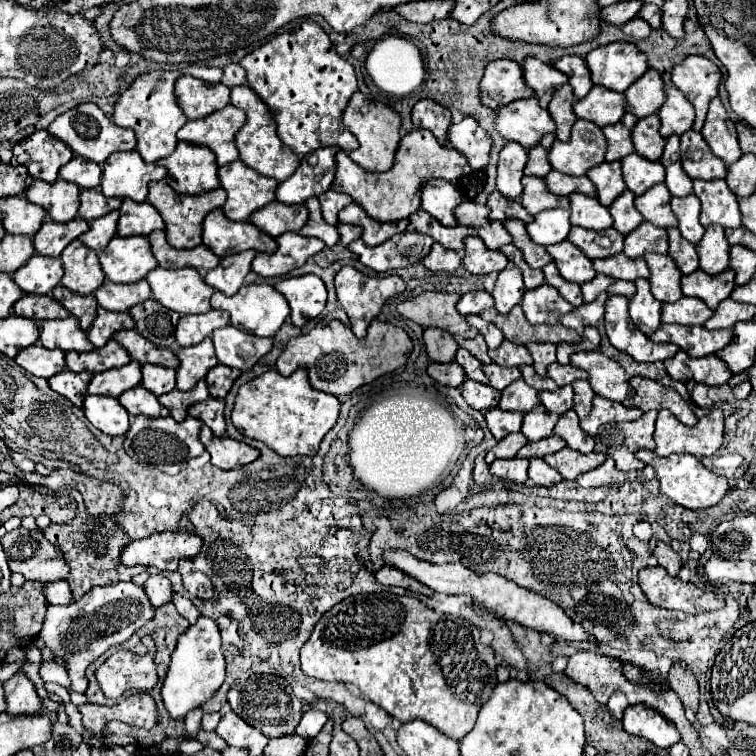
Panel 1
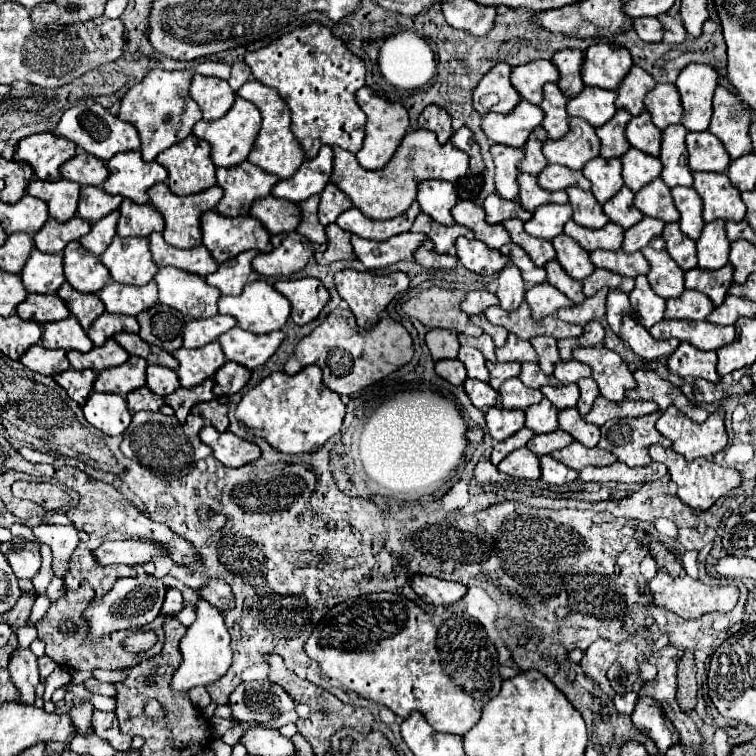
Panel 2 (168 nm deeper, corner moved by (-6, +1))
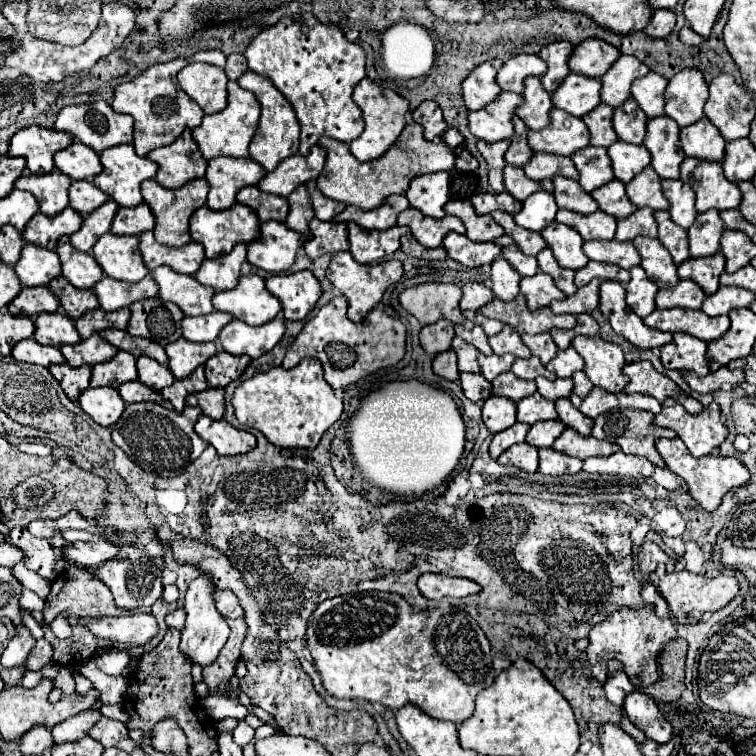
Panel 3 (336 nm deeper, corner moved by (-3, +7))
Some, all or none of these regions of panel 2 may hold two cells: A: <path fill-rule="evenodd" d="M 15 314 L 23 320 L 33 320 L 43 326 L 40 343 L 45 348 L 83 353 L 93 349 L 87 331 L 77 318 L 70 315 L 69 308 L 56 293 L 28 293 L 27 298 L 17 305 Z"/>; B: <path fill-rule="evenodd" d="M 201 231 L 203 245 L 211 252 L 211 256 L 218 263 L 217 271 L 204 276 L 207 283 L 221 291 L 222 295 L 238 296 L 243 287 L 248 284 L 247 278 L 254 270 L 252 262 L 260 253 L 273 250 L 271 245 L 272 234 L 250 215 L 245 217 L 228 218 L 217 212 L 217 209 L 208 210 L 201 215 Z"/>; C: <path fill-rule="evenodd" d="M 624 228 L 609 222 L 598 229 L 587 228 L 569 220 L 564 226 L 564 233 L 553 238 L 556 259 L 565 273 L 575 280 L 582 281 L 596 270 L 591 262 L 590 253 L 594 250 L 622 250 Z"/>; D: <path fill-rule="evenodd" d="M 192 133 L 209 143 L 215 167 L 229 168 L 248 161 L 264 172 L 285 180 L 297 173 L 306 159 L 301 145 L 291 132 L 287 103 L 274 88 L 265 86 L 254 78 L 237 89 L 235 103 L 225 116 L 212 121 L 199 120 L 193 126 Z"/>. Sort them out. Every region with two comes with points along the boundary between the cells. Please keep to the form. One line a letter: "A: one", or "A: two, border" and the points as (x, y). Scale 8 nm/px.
A: two, border (70, 315), (63, 319), (49, 321), (43, 326)
B: two, border (260, 252), (253, 248), (247, 249), (218, 264)
C: two, border (563, 233), (569, 235), (590, 252)
D: two, border (236, 95), (250, 101), (261, 117), (260, 127), (247, 154), (247, 160)

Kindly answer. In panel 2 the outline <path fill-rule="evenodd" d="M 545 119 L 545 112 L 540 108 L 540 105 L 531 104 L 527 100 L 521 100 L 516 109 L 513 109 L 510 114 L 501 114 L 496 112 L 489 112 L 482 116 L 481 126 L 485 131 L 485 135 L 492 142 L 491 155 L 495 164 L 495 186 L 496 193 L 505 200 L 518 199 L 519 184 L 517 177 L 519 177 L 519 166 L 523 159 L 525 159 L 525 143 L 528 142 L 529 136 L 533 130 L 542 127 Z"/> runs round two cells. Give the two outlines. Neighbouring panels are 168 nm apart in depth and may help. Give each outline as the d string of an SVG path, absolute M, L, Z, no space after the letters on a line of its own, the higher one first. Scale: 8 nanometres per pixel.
M521 100L510 114L489 112L482 116L481 126L490 142L524 150L533 130L542 127L545 112L540 105Z
M492 143L490 149L496 168L494 177L496 193L505 200L518 199L520 190L517 177L520 173L520 163L525 159L524 151L506 144L495 143Z

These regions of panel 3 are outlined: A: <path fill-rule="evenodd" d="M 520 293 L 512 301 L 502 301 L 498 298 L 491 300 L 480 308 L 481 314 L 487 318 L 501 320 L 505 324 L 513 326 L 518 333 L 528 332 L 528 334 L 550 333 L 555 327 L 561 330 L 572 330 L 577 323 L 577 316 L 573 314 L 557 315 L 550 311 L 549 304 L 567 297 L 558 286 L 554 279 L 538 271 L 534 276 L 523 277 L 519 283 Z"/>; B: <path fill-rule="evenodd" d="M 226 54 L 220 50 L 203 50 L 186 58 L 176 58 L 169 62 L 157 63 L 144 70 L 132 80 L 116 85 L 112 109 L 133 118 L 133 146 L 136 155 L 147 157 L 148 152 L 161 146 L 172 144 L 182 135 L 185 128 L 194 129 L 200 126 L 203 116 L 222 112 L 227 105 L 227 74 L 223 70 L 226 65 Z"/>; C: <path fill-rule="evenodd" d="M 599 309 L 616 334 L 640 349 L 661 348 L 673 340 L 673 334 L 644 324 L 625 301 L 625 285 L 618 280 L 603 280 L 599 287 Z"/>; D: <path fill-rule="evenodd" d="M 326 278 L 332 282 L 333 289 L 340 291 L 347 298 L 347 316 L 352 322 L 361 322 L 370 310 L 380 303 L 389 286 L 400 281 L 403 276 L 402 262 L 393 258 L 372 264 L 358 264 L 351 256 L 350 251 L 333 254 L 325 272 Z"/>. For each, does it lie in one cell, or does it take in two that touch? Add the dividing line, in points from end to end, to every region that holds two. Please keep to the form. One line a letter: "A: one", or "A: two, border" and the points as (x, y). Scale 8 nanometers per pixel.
A: two, border (520, 292), (530, 309), (543, 306), (548, 307)
B: two, border (222, 68), (212, 63), (191, 62), (176, 75), (177, 83), (181, 89), (205, 114)
C: one
D: one

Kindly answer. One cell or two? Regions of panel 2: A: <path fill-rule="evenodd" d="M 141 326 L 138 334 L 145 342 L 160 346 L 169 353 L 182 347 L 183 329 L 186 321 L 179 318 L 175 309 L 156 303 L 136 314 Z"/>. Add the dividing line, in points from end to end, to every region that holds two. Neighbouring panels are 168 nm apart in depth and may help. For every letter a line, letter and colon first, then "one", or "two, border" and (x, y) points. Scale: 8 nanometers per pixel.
A: one

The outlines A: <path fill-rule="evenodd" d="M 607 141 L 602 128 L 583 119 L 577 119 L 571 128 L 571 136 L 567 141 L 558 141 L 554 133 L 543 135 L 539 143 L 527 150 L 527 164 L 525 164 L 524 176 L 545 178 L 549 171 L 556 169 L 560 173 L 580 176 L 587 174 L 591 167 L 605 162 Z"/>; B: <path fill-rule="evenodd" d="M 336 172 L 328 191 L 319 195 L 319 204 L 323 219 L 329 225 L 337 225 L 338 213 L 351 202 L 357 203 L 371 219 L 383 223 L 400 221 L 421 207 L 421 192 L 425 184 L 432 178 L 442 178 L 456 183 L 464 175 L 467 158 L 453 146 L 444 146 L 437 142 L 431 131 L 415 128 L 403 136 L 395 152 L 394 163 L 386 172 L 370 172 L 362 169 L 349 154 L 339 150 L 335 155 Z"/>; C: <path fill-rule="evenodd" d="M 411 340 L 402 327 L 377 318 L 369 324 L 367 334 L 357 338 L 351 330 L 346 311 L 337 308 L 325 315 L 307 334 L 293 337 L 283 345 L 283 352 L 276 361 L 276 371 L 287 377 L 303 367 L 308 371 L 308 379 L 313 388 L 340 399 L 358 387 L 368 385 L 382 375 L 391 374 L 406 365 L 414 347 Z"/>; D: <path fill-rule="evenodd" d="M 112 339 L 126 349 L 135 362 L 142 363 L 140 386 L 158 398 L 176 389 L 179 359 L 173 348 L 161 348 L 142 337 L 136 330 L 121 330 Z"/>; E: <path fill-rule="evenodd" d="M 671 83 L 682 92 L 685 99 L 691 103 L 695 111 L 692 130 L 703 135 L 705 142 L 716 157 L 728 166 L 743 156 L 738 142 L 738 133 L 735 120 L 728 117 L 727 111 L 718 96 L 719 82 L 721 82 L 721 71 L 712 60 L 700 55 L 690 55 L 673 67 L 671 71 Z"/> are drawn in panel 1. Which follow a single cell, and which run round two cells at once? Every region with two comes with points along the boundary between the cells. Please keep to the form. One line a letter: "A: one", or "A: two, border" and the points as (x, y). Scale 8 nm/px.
A: two, border (556, 141), (550, 146), (546, 154), (546, 160), (552, 167)
B: two, border (329, 188), (348, 194), (353, 201)
C: one
D: two, border (142, 364), (153, 363), (175, 370)
E: two, border (718, 96), (715, 96), (708, 103), (700, 131)

